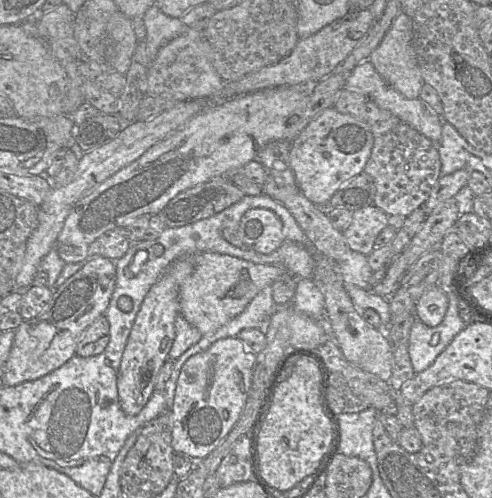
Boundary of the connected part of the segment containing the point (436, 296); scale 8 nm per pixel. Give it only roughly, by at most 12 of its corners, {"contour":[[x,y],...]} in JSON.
{"contour":[[430,287],[414,314],[428,327],[438,326],[448,308],[448,290]]}

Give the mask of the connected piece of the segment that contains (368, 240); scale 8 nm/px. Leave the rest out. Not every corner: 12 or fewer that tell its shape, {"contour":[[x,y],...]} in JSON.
{"contour":[[374,204],[352,212],[342,233],[352,251],[368,255],[388,215]]}

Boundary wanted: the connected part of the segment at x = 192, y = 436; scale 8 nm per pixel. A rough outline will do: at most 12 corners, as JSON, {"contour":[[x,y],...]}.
{"contour":[[237,337],[183,365],[172,447],[207,457],[240,417],[256,355]]}

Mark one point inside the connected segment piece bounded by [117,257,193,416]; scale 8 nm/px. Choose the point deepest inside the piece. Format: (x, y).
(152, 335)

